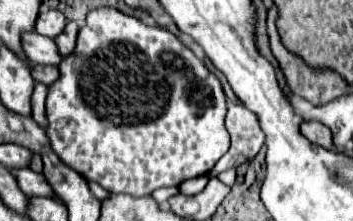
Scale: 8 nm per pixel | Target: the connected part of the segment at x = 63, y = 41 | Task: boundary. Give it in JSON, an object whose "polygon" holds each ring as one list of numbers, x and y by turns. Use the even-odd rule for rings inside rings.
{"polygon":[[67,22,65,32,61,32,61,36,57,36,57,46,61,48,63,56,69,56,75,52,77,46,77,34,79,34,79,24,77,22]]}

